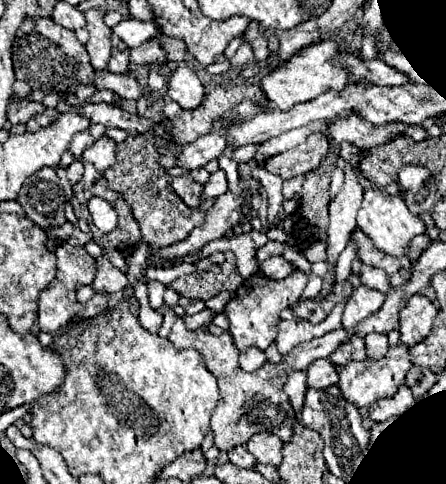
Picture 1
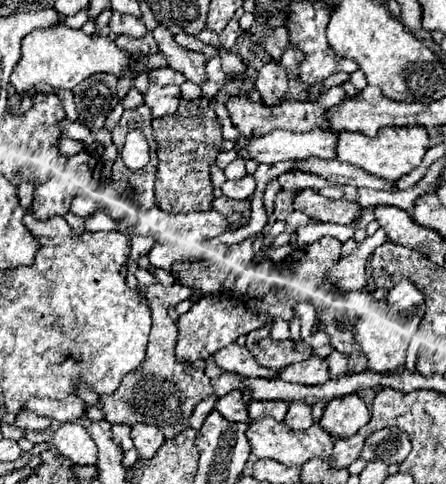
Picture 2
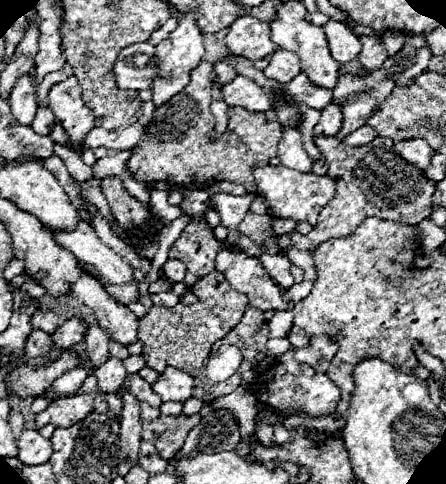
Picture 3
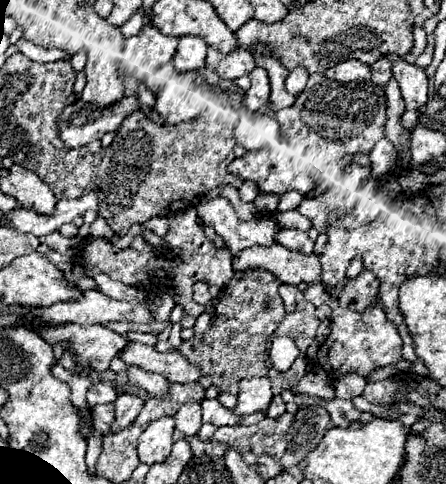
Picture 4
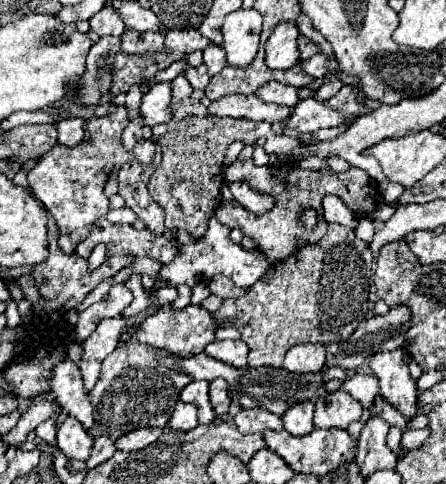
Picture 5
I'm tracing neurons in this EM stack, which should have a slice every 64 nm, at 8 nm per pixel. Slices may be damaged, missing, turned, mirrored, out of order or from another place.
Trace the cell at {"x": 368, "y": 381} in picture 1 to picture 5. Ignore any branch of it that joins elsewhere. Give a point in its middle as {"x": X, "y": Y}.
{"x": 326, "y": 450}

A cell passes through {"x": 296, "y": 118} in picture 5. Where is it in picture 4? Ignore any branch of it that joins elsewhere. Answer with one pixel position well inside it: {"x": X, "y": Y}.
{"x": 97, "y": 344}

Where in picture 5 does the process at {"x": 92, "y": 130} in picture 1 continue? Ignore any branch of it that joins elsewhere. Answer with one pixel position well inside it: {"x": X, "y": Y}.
{"x": 198, "y": 77}

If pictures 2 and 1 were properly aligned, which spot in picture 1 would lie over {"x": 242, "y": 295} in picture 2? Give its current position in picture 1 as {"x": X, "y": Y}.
{"x": 263, "y": 277}

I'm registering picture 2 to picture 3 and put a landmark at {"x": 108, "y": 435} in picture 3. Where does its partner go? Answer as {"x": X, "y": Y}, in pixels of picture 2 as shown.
{"x": 175, "y": 19}

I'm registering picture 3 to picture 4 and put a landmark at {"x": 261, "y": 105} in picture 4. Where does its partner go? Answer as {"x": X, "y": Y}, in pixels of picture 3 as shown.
{"x": 324, "y": 141}

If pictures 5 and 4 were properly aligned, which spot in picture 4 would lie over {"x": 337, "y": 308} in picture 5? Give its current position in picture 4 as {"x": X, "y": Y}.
{"x": 135, "y": 152}

